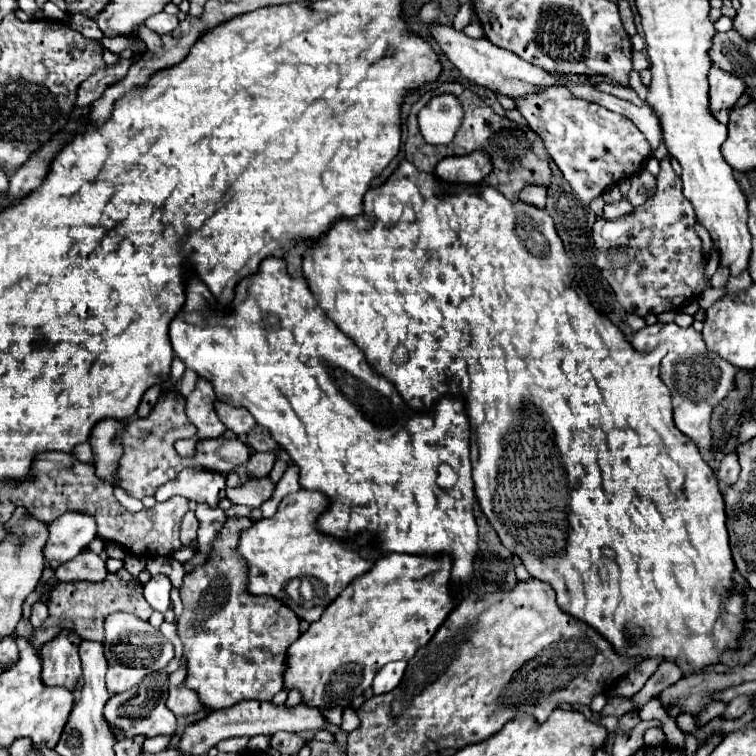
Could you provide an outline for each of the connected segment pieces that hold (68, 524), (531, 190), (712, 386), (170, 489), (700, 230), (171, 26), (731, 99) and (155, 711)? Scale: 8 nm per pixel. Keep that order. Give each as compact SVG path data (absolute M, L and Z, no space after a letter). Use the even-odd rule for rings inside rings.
M68 511L60 519L48 523L48 531L50 537L44 547L44 557L66 563L96 537L96 519L88 513Z
M530 185L530 187L526 187L526 189L520 193L520 199L522 199L524 203L530 203L530 205L538 207L538 209L544 209L546 189L544 189L544 187L534 187L534 185Z
M656 323L652 327L646 327L638 333L632 335L630 339L632 347L640 353L650 353L654 347L658 345L666 345L668 353L660 363L660 377L666 383L666 387L672 391L674 395L674 423L676 427L690 437L700 449L716 449L716 451L724 451L728 445L728 437L720 437L716 439L714 431L712 431L712 413L718 407L718 403L736 389L736 369L730 363L724 363L724 359L720 359L716 353L708 351L706 357L706 345L702 339L702 333L698 333L694 327L678 327L674 323L666 325L666 323ZM676 369L678 369L678 387L676 387ZM690 387L690 399L682 395L682 389Z
M184 469L180 475L156 491L156 501L166 501L172 495L182 495L200 505L218 507L226 497L226 477L212 471Z
M696 221L694 228L696 230L697 235L701 238L701 240L703 242L702 249L704 252L705 262L707 263L710 259L710 249L712 246L711 237L710 237L708 231L706 229L704 229L704 227L702 227L702 225L700 225L698 223L698 221Z
M160 12L149 17L149 28L160 34L171 33L179 25L177 15Z
M712 65L708 73L708 83L710 83L710 111L722 111L722 109L732 109L732 105L740 99L744 93L746 85L740 83L738 77L728 75L726 71L720 71L716 65Z
M166 673L164 675L146 675L136 687L130 691L112 695L104 707L104 717L110 723L110 727L116 729L116 739L128 739L142 735L146 739L156 737L156 735L174 735L176 731L176 717L174 713L166 707L166 697L168 697L168 683L166 683Z

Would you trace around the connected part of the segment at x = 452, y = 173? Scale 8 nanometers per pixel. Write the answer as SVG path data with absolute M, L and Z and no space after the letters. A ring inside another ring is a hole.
M474 151L472 155L464 155L464 157L448 157L442 159L436 169L434 175L438 177L438 181L456 185L476 185L482 183L484 177L492 171L490 159L484 151Z

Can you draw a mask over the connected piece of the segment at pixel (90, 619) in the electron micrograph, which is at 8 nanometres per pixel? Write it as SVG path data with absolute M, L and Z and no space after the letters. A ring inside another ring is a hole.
M120 569L118 573L108 573L108 577L100 583L82 583L82 581L60 583L50 593L48 609L50 609L50 615L48 615L46 623L40 627L40 631L36 629L34 637L32 637L32 645L36 649L40 649L44 643L52 641L64 629L78 633L82 639L104 641L104 619L116 611L126 611L126 613L138 615L144 621L148 621L148 617L154 613L142 595L140 581L136 577L132 577L126 569Z

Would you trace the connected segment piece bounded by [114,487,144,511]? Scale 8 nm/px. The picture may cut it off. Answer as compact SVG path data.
M116 487L116 489L114 489L114 495L116 495L116 499L118 499L128 511L140 511L140 509L144 509L142 501L136 499L136 497L132 497L132 495L128 495L122 487Z

